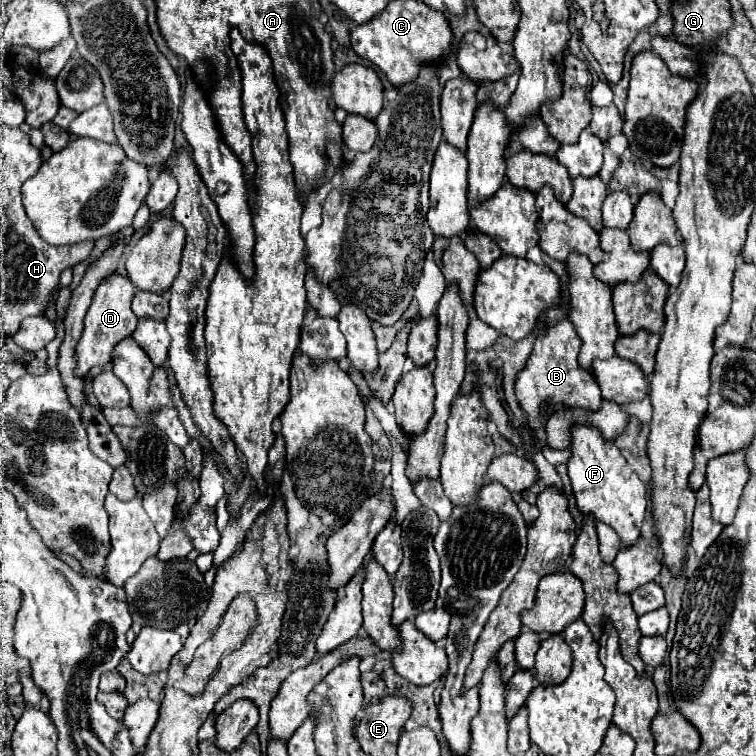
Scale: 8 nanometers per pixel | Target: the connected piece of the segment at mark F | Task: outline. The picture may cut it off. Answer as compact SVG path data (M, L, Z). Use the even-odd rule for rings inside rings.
M587 425L571 427L571 459L567 461L567 475L571 479L571 489L575 503L581 513L591 513L597 521L607 523L621 537L625 547L633 545L643 527L645 507L647 507L647 487L637 477L635 471L627 467L613 441L605 441L601 431Z

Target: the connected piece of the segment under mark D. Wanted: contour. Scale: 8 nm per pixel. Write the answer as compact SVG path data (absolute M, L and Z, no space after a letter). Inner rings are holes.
M119 273L107 277L95 291L93 295L93 303L87 311L87 317L85 317L85 329L83 329L83 335L77 343L77 375L85 375L85 371L89 371L91 367L95 365L105 365L107 361L113 359L113 347L121 341L121 339L127 339L133 329L137 327L137 317L133 315L131 311L131 299L133 299L133 293L135 293L135 285L121 277Z

